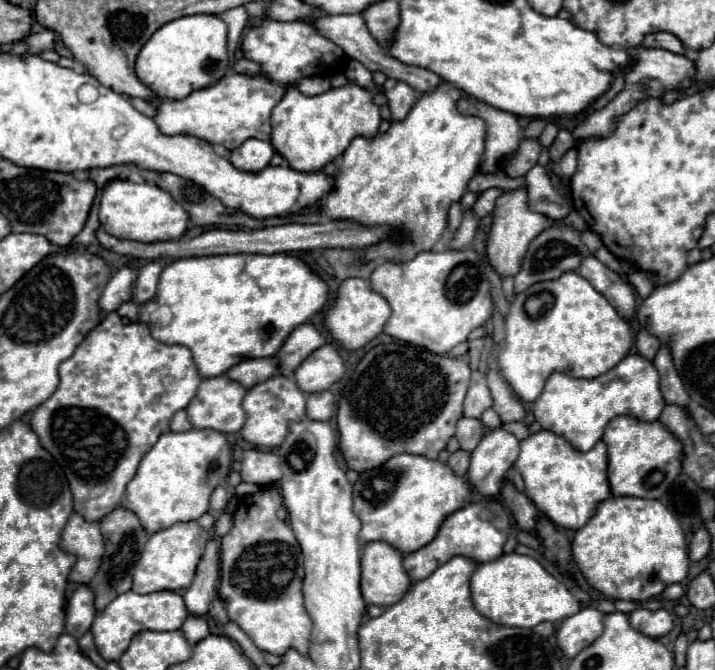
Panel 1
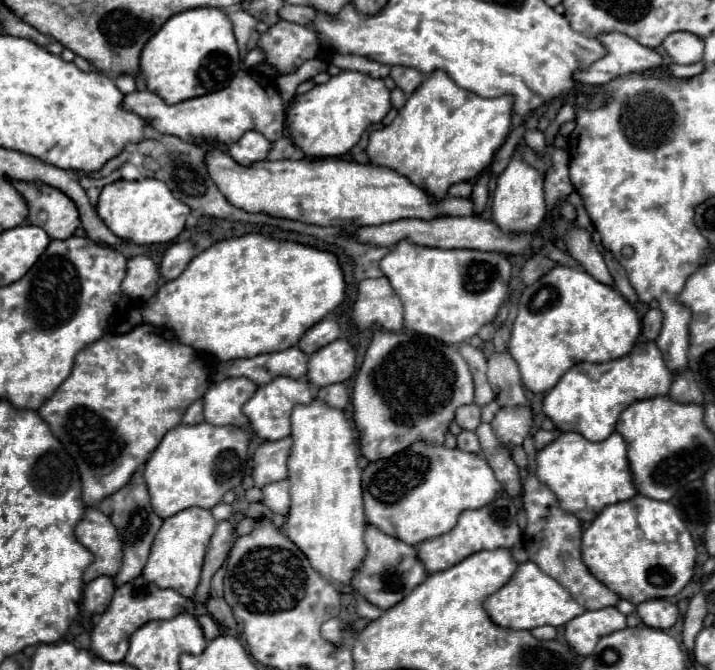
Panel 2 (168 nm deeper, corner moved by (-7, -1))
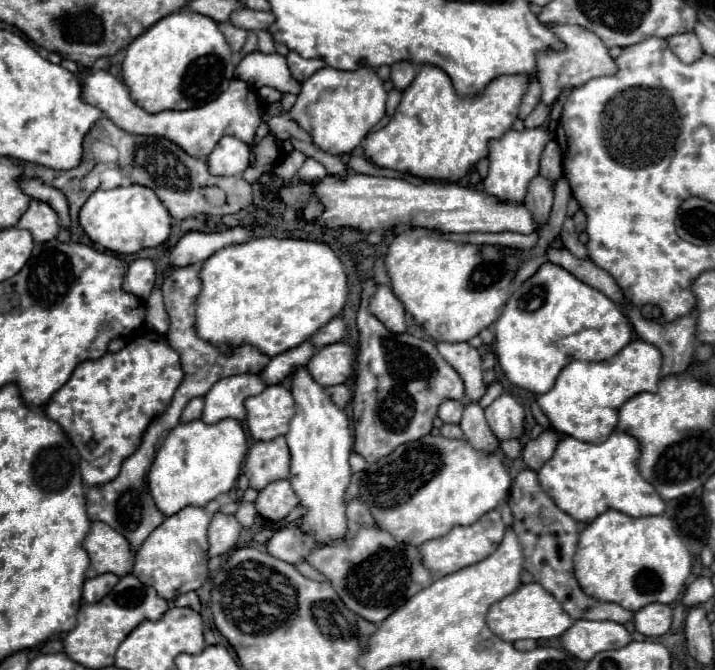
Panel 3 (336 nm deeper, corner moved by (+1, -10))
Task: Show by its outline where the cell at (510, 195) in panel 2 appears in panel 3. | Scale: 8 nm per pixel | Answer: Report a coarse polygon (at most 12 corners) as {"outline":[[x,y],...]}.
{"outline":[[541,128],[509,130],[489,142],[483,190],[523,202],[539,174]]}

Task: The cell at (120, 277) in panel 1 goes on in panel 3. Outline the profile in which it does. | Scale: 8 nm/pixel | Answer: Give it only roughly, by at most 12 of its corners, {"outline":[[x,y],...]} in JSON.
{"outline":[[149,258],[129,264],[123,290],[147,300],[155,286]]}

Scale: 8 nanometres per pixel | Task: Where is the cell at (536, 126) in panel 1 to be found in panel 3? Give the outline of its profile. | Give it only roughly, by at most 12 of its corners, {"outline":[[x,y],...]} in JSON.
{"outline":[[543,104],[525,118],[527,128],[539,128],[549,120],[551,106]]}

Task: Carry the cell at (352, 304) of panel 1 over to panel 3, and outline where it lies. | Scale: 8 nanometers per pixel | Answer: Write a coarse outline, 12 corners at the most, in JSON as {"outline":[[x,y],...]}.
{"outline":[[379,286],[369,312],[395,334],[407,330],[405,308],[389,286]]}

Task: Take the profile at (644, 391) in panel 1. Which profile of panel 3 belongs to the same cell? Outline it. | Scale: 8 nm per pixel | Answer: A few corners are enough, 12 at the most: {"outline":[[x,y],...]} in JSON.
{"outline":[[633,340],[571,360],[537,404],[555,430],[601,442],[621,404],[655,392],[661,352]]}

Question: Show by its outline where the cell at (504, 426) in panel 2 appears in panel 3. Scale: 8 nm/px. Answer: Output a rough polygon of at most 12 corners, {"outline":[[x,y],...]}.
{"outline":[[511,394],[485,408],[499,440],[523,432],[525,410]]}

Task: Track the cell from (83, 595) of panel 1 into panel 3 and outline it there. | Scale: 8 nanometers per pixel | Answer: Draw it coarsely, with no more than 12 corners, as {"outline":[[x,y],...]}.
{"outline":[[115,574],[85,580],[83,600],[99,602],[119,582]]}

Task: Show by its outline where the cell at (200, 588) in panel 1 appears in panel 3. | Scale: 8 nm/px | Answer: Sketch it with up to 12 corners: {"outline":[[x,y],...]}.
{"outline":[[215,512],[209,524],[209,556],[237,546],[241,524]]}

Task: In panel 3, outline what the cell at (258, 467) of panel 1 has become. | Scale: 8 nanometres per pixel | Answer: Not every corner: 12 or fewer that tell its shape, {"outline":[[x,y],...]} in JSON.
{"outline":[[285,436],[253,444],[243,474],[263,490],[289,478]]}

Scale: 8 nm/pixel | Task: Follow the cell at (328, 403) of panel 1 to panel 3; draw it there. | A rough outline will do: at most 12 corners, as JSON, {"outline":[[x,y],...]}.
{"outline":[[345,384],[329,386],[327,394],[339,408],[351,400]]}

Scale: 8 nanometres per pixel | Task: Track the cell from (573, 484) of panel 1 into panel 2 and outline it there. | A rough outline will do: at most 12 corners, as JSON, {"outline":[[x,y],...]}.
{"outline":[[561,433],[537,451],[537,479],[591,523],[637,495],[619,433]]}

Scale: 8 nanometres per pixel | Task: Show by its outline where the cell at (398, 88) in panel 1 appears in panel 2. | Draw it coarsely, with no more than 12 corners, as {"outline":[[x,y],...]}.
{"outline":[[391,67],[395,85],[413,93],[421,85],[421,73],[411,67]]}

